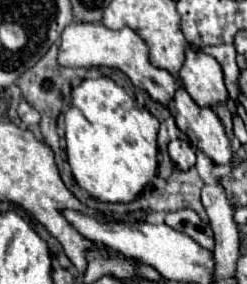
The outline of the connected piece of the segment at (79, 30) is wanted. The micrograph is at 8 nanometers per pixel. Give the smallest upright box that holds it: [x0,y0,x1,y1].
[59,23,183,105]

